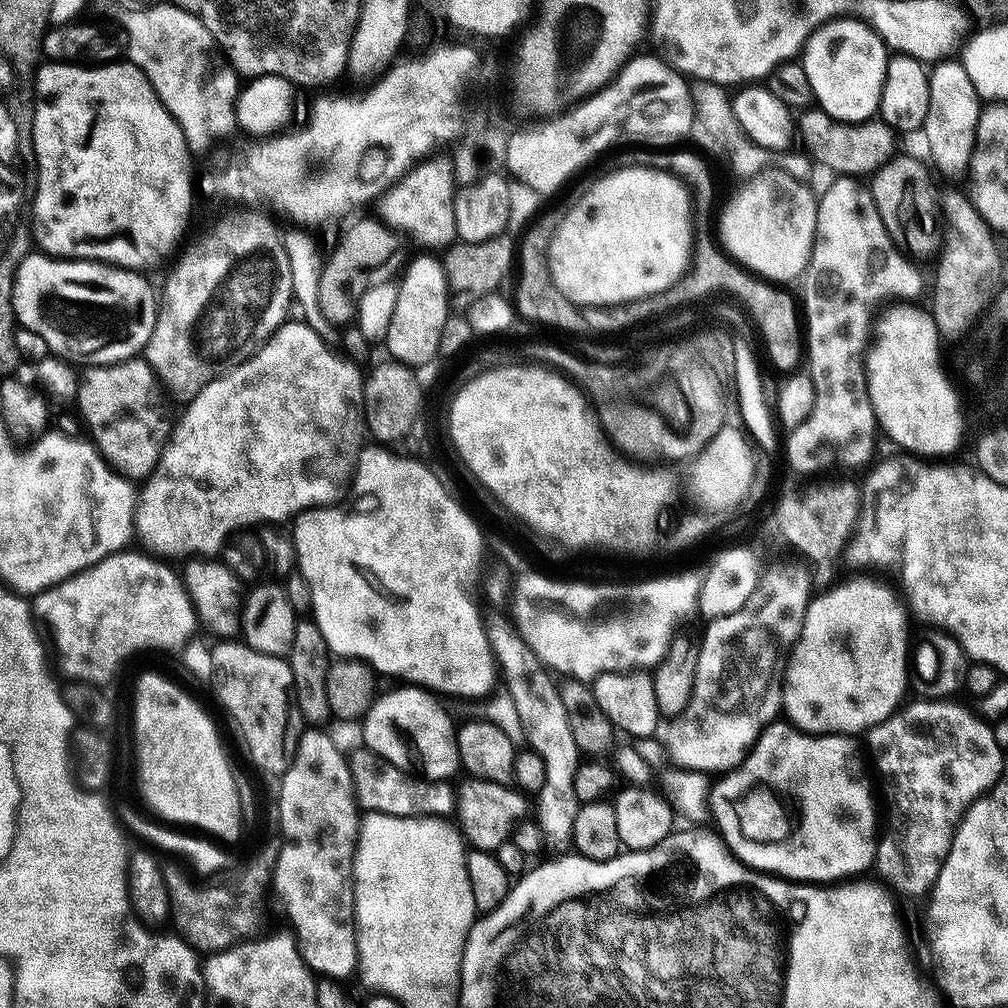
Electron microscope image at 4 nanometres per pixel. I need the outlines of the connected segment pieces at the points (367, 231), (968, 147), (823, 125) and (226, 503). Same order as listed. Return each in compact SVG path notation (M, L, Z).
M374 218L356 220L341 234L336 249L323 261L318 282L318 310L331 324L348 326L355 321L360 295L372 287L376 271L392 260L392 239L392 230Z
M948 58L931 69L928 78L930 106L924 119L922 135L928 143L931 163L941 168L948 176L960 176L968 172L972 149L976 147L980 126L982 99L975 92L966 70L960 62Z
M808 110L801 116L804 117L798 120L799 139L800 136L804 139L805 146L812 151L818 163L833 168L836 174L848 178L864 178L864 175L875 174L897 151L892 141L893 129L879 118L866 120L863 124L843 124L841 120L834 120L819 110Z
M285 322L280 325L280 329L269 338L267 344L261 344L260 349L257 350L252 357L246 362L242 362L233 372L229 372L226 376L219 376L217 380L212 380L207 384L204 389L199 392L195 398L187 401L184 413L180 416L180 421L175 421L174 427L171 429L170 435L168 437L168 443L164 445L164 452L160 456L160 460L156 463L156 469L152 472L152 475L148 477L147 480L143 481L142 487L138 492L138 499L136 502L136 516L134 519L134 536L138 541L141 540L145 544L143 547L147 549L149 553L155 554L160 558L168 558L164 556L184 556L183 558L212 558L217 555L225 547L228 535L231 534L235 528L244 528L247 524L257 524L257 526L263 526L269 522L281 522L280 520L291 521L293 518L300 515L302 512L308 511L309 508L322 508L325 506L335 505L344 496L344 491L347 493L349 491L350 485L352 483L352 477L356 470L356 459L360 456L361 448L365 447L366 440L366 425L361 412L361 409L357 406L363 405L364 402L364 381L365 377L362 375L361 369L357 365L353 364L351 360L345 358L343 355L335 354L333 351L329 350L322 342L318 335L314 334L314 330L310 328L307 324L303 322L297 322L297 324L292 324L293 322Z

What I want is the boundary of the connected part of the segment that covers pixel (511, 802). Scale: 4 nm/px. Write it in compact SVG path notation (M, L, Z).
M464 778L460 788L454 792L454 816L458 821L458 827L467 843L473 849L495 853L502 842L510 839L513 828L525 819L530 804L526 801L525 793L512 786L505 786L489 780L477 780Z

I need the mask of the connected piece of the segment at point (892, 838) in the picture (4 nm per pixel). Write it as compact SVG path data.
M919 698L920 700L916 700L913 702L913 704L905 703L903 707L901 707L899 710L892 713L892 716L890 718L886 718L884 721L882 721L878 726L874 726L873 728L868 729L866 733L866 739L868 739L868 744L870 747L872 747L872 752L874 755L876 755L876 768L878 771L881 772L882 775L885 776L886 779L889 780L890 783L893 784L894 787L896 787L896 801L892 804L892 829L889 830L888 833L883 833L882 839L877 843L876 845L876 863L875 867L877 869L880 868L880 872L882 875L885 876L883 879L887 881L889 885L893 889L901 888L902 891L906 892L910 896L918 896L922 892L927 893L929 889L931 889L932 885L936 882L936 875L940 873L940 865L942 863L942 857L948 853L950 850L950 846L952 845L952 839L954 838L954 834L956 833L956 827L960 825L960 819L964 817L965 812L968 811L968 807L971 806L976 800L980 799L981 796L985 795L991 788L996 785L997 780L999 780L1000 775L1003 774L1006 770L1006 764L1004 764L1004 756L1005 753L1000 749L998 746L998 742L994 738L994 734L992 733L992 724L989 723L989 721L981 718L975 711L972 712L968 708L963 708L960 704L952 704L956 702L949 702L947 699L944 698Z

